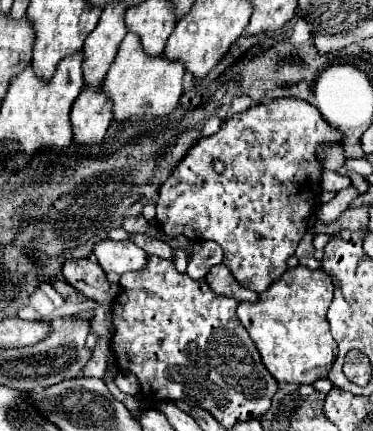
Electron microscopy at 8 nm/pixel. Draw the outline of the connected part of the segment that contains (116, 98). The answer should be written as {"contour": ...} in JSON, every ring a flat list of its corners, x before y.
{"contour":[[128,33,120,45,104,79,104,93,112,101,112,119,116,123,130,121,132,117,166,117,170,115,182,95,184,67,178,61,166,61,164,55,148,57,140,47,140,39]]}

